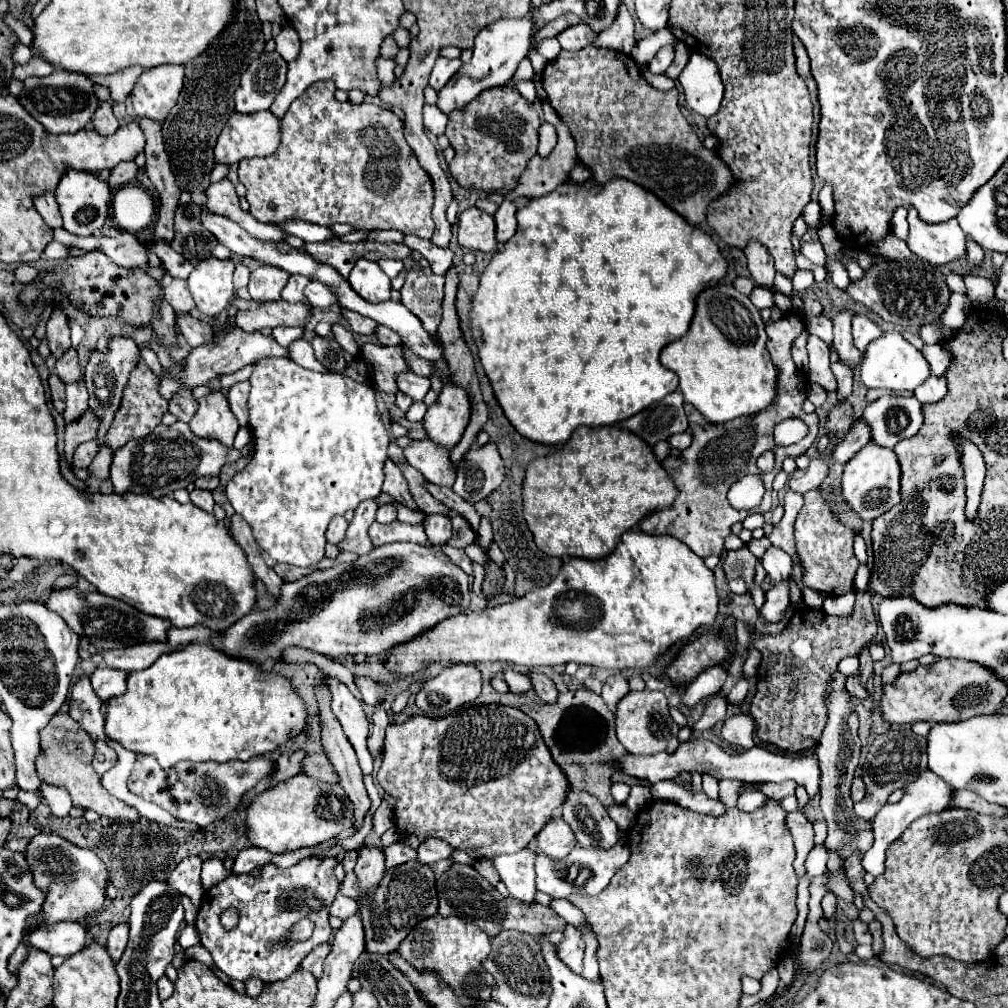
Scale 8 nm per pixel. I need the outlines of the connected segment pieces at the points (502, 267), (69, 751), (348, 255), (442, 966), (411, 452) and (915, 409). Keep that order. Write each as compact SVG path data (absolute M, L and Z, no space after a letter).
M613 177L613 181L609 181L607 185L593 185L593 187L565 181L555 191L543 197L531 199L525 207L521 207L517 211L517 221L519 221L517 235L513 235L513 239L493 255L491 263L481 275L481 283L477 293L473 295L473 305L469 311L471 327L479 333L479 339L475 341L479 347L481 365L487 377L491 379L495 397L503 407L507 419L513 423L513 427L519 429L523 437L537 443L545 443L545 445L565 443L571 437L571 433L581 425L601 427L601 425L619 423L623 419L629 419L633 413L639 413L641 409L649 407L651 403L663 399L665 395L673 393L679 385L677 375L671 369L665 369L661 365L659 353L667 343L687 333L695 313L697 293L717 285L727 275L727 261L721 255L713 237L701 231L697 225L689 225L683 217L677 217L673 209L669 209L667 205L661 205L661 201L657 201L653 193L649 193L647 189L641 189L641 185L633 185L631 181L625 181L623 177Z
M61 711L55 713L53 721L49 721L49 725L45 729L41 729L41 749L43 749L43 753L37 757L37 763L35 763L39 779L67 789L71 793L75 807L93 809L99 815L127 819L127 821L139 819L137 809L133 809L127 803L119 801L117 797L109 795L107 789L101 785L101 777L91 767L91 757L95 751L93 739L89 733L85 733L81 729L81 725L77 725L77 721L73 721L69 717L69 713L61 713Z
M339 239L321 241L321 243L305 243L305 251L313 255L315 261L333 265L343 277L347 277L357 259L365 257L371 261L387 259L405 259L413 255L403 243L343 243Z
M429 917L425 921L417 923L417 929L405 937L399 945L401 955L415 965L417 969L435 969L445 983L449 983L457 995L467 995L473 999L489 999L491 997L491 987L493 987L493 977L483 969L483 961L487 959L491 945L489 945L489 935L477 925L461 921L461 917Z
M413 441L409 447L405 447L405 459L433 485L451 487L455 481L455 465L451 461L449 449L433 445L433 441Z
M881 397L867 405L863 419L873 429L873 443L895 447L901 439L913 437L923 425L921 403L913 397Z

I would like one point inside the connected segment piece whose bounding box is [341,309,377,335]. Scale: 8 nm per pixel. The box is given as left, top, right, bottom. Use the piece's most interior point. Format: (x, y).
(358, 323)

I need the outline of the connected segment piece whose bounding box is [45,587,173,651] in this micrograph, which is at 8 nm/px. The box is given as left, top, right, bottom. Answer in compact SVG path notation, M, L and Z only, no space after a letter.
M77 587L53 591L45 605L51 611L59 613L79 637L87 639L91 645L103 651L113 647L131 647L137 645L137 641L167 641L167 631L173 627L169 619L145 615L119 599L107 597L97 591L81 591Z

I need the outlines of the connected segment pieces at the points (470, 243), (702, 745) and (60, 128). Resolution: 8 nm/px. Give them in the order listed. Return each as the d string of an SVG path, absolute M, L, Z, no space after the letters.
M477 207L463 211L459 215L457 239L459 245L471 251L495 251L497 249L495 219L489 213L479 211Z
M699 737L699 739L689 739L677 747L675 753L657 753L657 755L631 755L627 753L621 763L619 771L637 777L637 779L647 779L649 783L657 783L663 779L675 779L683 771L697 771L701 775L711 775L715 779L739 779L739 781L785 781L793 779L797 785L803 785L809 791L809 797L815 797L819 793L819 763L815 755L807 757L785 757L785 755L775 755L767 749L753 747L747 749L739 755L729 755L723 751L719 745L713 741Z
M55 69L49 77L29 77L23 81L23 91L17 95L23 109L37 119L49 133L75 133L85 129L93 119L93 113L99 109L99 99L93 91L95 83L87 75L69 73Z

